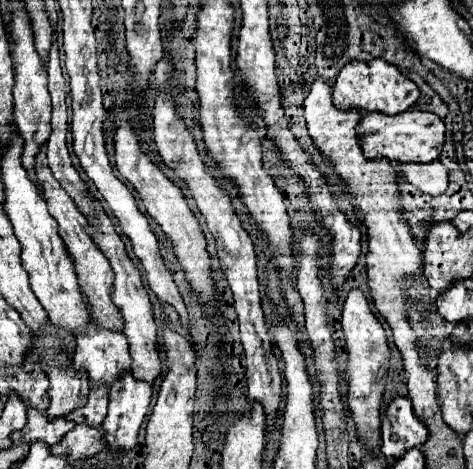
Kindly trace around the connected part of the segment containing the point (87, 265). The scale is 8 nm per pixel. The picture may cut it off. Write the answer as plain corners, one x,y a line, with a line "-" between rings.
42,148
42,152
38,154
36,160
38,160
36,174
40,178
40,184
42,184
46,200
48,200
48,212
58,222
60,236
62,236
62,240
66,244
66,250
68,250
70,258
74,260
74,268
76,268
76,274
78,274
78,284
80,284
80,290
84,292
84,296
88,298
92,318
96,320
96,324
100,324
100,326
104,326
104,328
108,328
112,332
122,332
124,330
124,318
120,316
120,310
112,304
112,298
110,298
110,288
112,288
112,280
114,280
112,266
110,266
108,258
100,252
96,242
92,240
92,236
86,232
88,220
80,214
80,210
76,208
72,198
60,186
60,182
52,176
52,170
48,168
48,162
46,162
46,148

